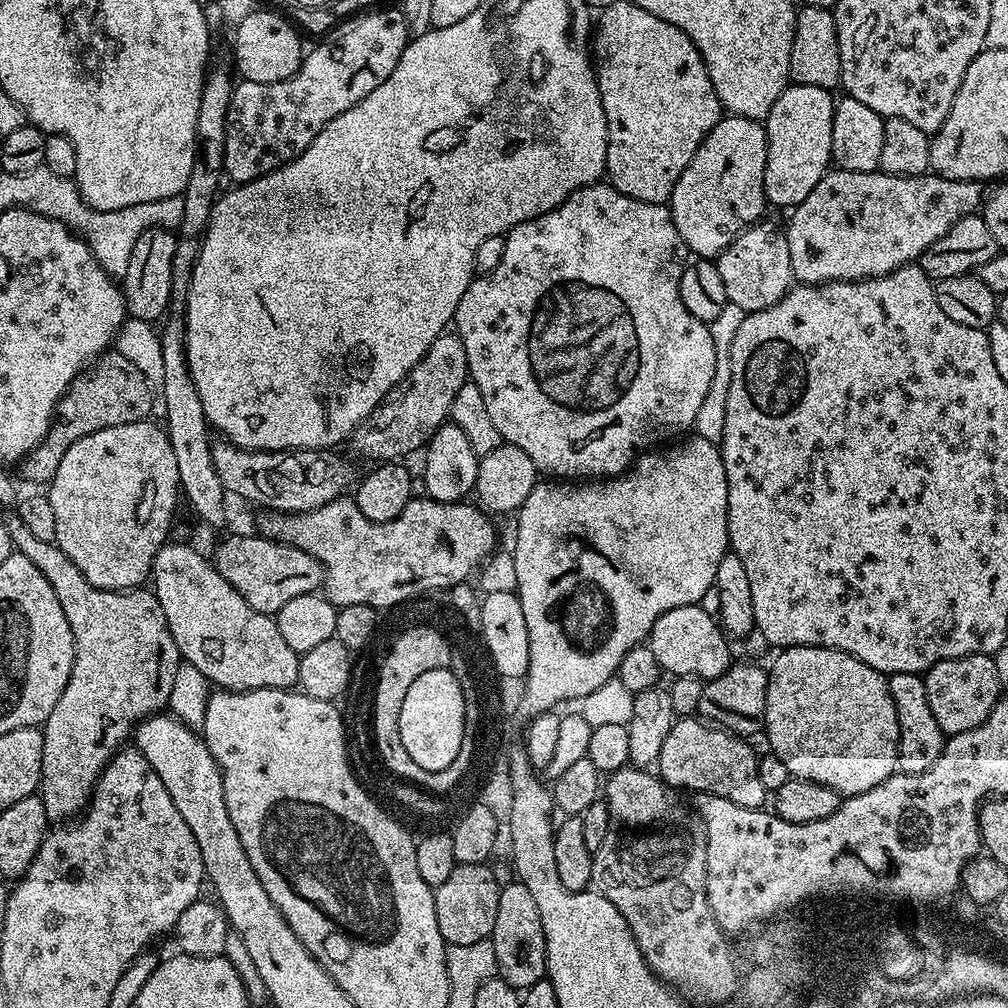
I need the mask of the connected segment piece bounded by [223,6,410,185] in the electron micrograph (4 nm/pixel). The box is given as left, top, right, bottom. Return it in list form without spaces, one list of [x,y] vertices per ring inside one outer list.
[[[392,6],[385,12],[372,10],[367,14],[357,14],[339,24],[323,37],[322,42],[313,52],[309,51],[300,62],[300,68],[294,76],[282,82],[250,82],[241,79],[232,89],[230,110],[226,110],[226,138],[224,139],[224,171],[223,175],[232,179],[233,185],[249,184],[284,164],[289,164],[295,156],[301,156],[318,138],[322,126],[342,110],[350,110],[366,94],[378,90],[386,78],[398,66],[398,58],[402,58],[402,50],[407,46],[410,33],[406,26],[406,18],[399,7]]]

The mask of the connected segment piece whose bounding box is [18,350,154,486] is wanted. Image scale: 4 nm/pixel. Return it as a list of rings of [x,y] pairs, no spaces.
[[[109,350],[81,372],[68,387],[67,394],[56,407],[56,415],[48,427],[46,438],[42,438],[39,446],[19,461],[18,469],[36,486],[47,485],[54,478],[66,450],[70,450],[78,438],[86,438],[86,434],[94,434],[94,430],[102,430],[106,426],[126,426],[126,422],[149,419],[152,411],[154,405],[150,398],[150,386],[146,386],[142,370],[135,368],[127,358],[122,358],[120,352]]]

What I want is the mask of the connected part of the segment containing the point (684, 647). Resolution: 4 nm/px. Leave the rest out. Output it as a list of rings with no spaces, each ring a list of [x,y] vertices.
[[[700,604],[666,610],[662,618],[654,622],[646,643],[650,650],[654,650],[654,658],[658,658],[661,669],[665,673],[672,672],[673,677],[696,676],[707,682],[718,678],[734,663],[734,656],[728,649],[729,637],[720,627],[717,617],[713,613],[711,616]]]

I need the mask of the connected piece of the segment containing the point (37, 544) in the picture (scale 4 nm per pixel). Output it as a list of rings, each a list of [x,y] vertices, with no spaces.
[[[15,510],[9,511],[3,519],[13,549],[19,555],[30,558],[30,562],[42,570],[58,598],[58,606],[62,606],[62,614],[66,614],[66,622],[70,622],[70,634],[74,634],[74,666],[70,670],[70,682],[66,682],[62,698],[58,698],[54,710],[50,710],[50,718],[46,718],[42,726],[42,774],[38,789],[42,806],[46,806],[48,821],[68,822],[79,817],[88,807],[98,778],[104,774],[104,767],[129,743],[136,725],[169,707],[168,699],[182,657],[174,642],[174,634],[170,634],[166,626],[166,614],[162,614],[162,606],[155,592],[144,586],[127,592],[103,592],[90,586],[90,582],[84,580],[82,570],[78,570],[78,566],[62,554],[59,546],[37,538],[22,523]]]

